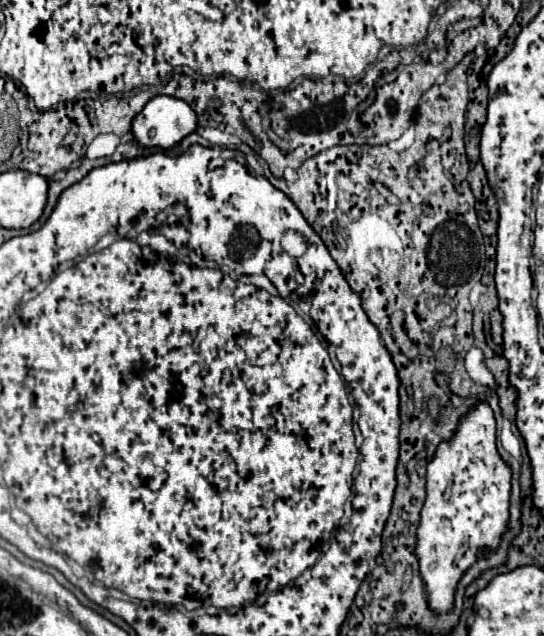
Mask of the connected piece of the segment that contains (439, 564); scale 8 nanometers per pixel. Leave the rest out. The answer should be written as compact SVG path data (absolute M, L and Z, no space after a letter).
M487 403L477 405L469 415L461 419L461 425L451 441L441 443L433 461L427 465L427 499L421 511L421 523L417 529L417 555L421 577L429 593L429 607L435 611L449 611L453 607L455 585L461 573L477 559L485 549L499 545L501 533L509 521L509 493L511 493L511 469L499 457L495 449L495 419Z

